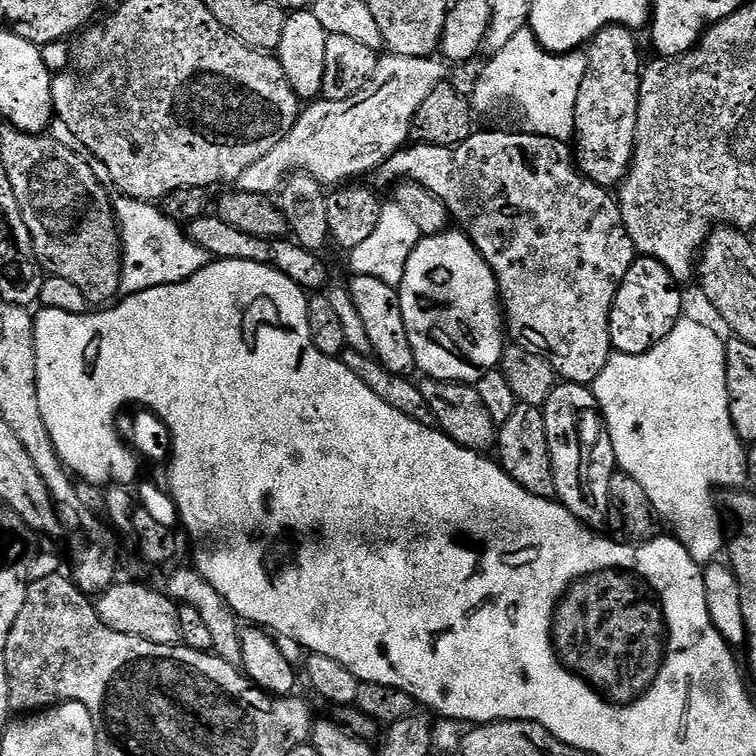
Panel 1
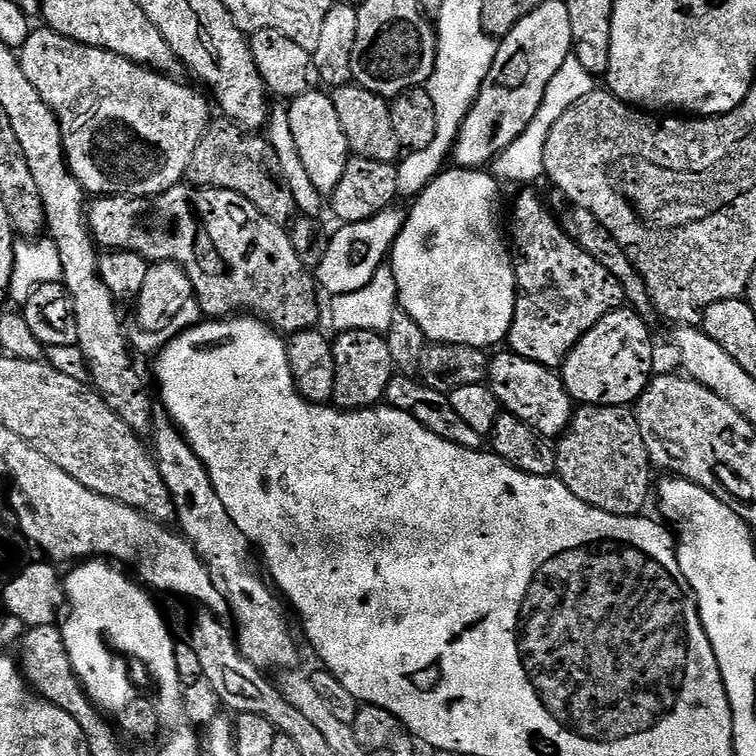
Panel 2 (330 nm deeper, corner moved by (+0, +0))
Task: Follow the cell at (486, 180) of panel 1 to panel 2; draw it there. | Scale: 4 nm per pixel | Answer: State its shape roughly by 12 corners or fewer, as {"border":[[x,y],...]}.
{"border":[[536,192],[512,208],[507,343],[559,369],[623,288]]}

